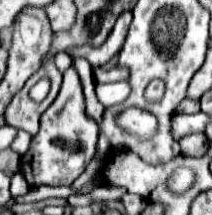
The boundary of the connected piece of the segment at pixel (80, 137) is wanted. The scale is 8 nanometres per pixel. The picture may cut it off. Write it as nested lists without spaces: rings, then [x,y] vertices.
[[[72,65],[64,71],[64,81],[58,97],[40,119],[38,135],[32,137],[28,153],[22,155],[20,173],[24,175],[30,187],[72,185],[84,173],[90,159],[96,155],[96,141],[98,141],[98,123],[86,115],[80,77]]]

